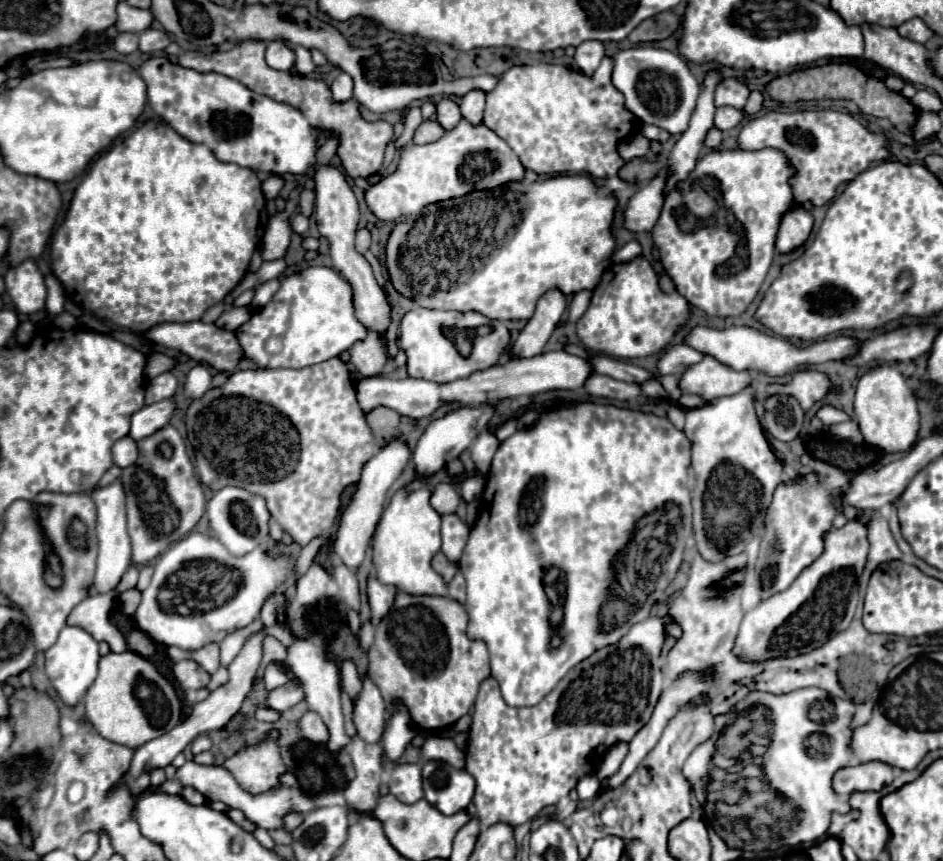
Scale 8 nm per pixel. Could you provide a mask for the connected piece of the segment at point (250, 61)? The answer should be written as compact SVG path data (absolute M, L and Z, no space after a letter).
M243 40L237 46L233 46L229 52L213 52L213 54L185 52L179 56L177 62L181 66L193 68L197 72L217 72L217 74L229 76L229 78L245 84L249 90L253 90L257 94L269 96L277 102L283 102L283 104L297 108L313 128L333 132L333 136L339 138L337 156L341 160L341 170L349 178L359 178L359 176L367 178L367 176L375 174L383 164L385 146L393 138L393 126L387 124L385 120L367 122L361 116L359 104L355 98L349 98L345 102L333 100L331 90L325 84L325 80L315 80L309 76L291 74L289 70L273 70L265 62L265 50L267 50L267 44L263 40Z

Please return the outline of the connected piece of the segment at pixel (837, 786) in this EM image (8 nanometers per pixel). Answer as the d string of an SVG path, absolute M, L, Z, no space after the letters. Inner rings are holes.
M865 762L853 768L841 768L833 776L833 790L837 794L849 796L853 792L875 790L879 792L883 786L893 782L893 768L881 762Z

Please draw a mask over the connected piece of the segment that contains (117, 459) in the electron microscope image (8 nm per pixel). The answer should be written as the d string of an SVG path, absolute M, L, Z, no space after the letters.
M129 436L117 440L111 452L113 452L113 464L117 464L119 468L127 468L129 464L133 464L133 460L137 460L137 444Z

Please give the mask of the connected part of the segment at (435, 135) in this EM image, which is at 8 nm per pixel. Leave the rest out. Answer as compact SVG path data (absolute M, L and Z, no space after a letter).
M423 120L419 124L419 128L415 130L413 144L427 144L427 142L439 140L443 134L445 134L445 130L441 128L441 124L437 120Z

